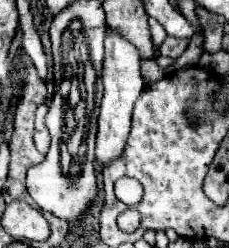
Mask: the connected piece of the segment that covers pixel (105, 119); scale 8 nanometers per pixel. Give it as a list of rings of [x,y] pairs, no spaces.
[[[110,30],[106,36],[106,58],[104,58],[104,98],[100,104],[98,114],[98,134],[96,134],[96,162],[100,166],[108,166],[116,158],[122,156],[128,134],[130,134],[130,118],[134,102],[138,100],[140,92],[144,90],[144,80],[140,76],[140,54],[130,46],[130,42],[124,42],[124,38],[118,34],[118,30]]]

